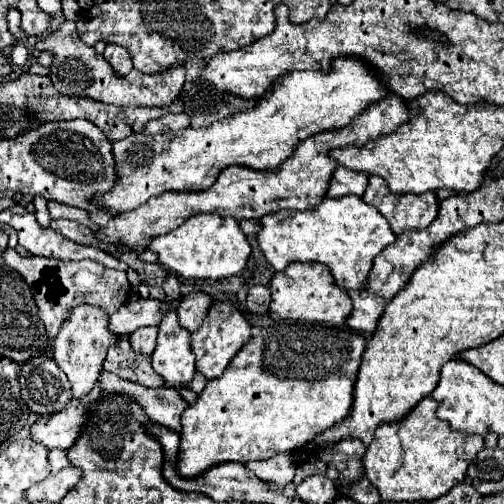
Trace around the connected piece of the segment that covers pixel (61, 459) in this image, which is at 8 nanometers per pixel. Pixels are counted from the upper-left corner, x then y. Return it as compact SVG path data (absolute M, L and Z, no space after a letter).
M51 450L49 452L49 462L51 462L51 472L59 472L63 466L69 464L67 460L67 450Z

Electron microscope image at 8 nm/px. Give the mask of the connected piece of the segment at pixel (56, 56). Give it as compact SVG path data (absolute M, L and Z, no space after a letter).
M65 20L57 30L53 30L47 38L41 38L35 44L35 50L51 52L53 62L49 68L49 78L53 80L53 86L63 96L85 96L91 100L115 104L115 106L169 106L177 96L181 94L181 88L185 84L185 68L169 68L159 74L141 74L137 70L129 72L127 76L119 78L113 74L113 68L109 62L97 54L91 46L83 44L75 32L75 22Z

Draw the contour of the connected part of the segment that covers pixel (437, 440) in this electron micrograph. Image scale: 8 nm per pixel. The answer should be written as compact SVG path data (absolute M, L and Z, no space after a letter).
M431 396L423 398L407 418L391 424L381 424L363 458L365 476L379 490L381 500L415 502L435 500L449 492L455 484L465 480L467 466L479 450L483 450L483 436L455 432L451 426L435 416L439 402Z

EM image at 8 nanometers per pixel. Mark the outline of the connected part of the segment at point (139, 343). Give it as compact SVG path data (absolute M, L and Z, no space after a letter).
M145 326L131 334L131 348L137 354L151 356L155 346L157 346L157 326Z

